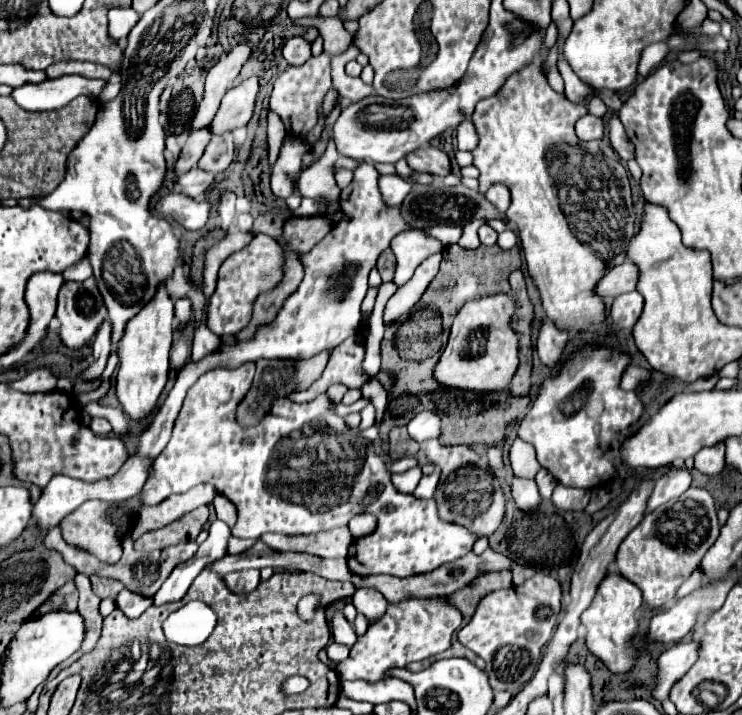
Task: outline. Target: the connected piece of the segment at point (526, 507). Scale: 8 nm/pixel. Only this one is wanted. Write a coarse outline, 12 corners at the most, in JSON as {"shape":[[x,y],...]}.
{"shape":[[513,478],[513,500],[525,514],[541,506],[533,480]]}

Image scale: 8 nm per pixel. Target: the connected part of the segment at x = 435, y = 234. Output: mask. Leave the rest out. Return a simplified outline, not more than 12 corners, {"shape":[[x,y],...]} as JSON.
{"shape":[[423,226],[427,236],[445,246],[455,244],[463,227]]}

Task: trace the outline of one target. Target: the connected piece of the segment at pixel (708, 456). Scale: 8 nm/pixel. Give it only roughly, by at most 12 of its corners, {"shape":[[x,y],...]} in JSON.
{"shape":[[725,446],[703,448],[695,470],[709,478],[725,470]]}

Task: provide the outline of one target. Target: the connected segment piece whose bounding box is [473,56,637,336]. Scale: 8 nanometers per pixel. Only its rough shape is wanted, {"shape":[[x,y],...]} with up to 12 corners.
{"shape":[[537,56],[473,120],[479,192],[511,190],[547,318],[609,336],[627,260],[623,164]]}

